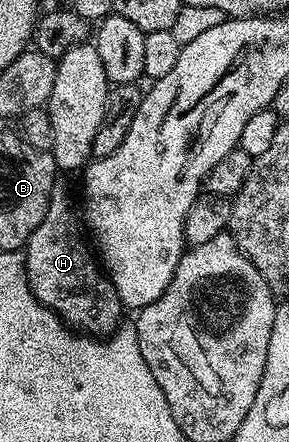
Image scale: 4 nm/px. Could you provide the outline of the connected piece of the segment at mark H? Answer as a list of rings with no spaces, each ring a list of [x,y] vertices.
[[[63,183],[55,184],[45,219],[25,246],[27,282],[35,298],[62,317],[72,330],[83,335],[110,335],[120,328],[125,306],[89,245],[87,250],[79,238],[81,217],[75,214],[75,205],[77,209],[76,198],[71,198]]]

